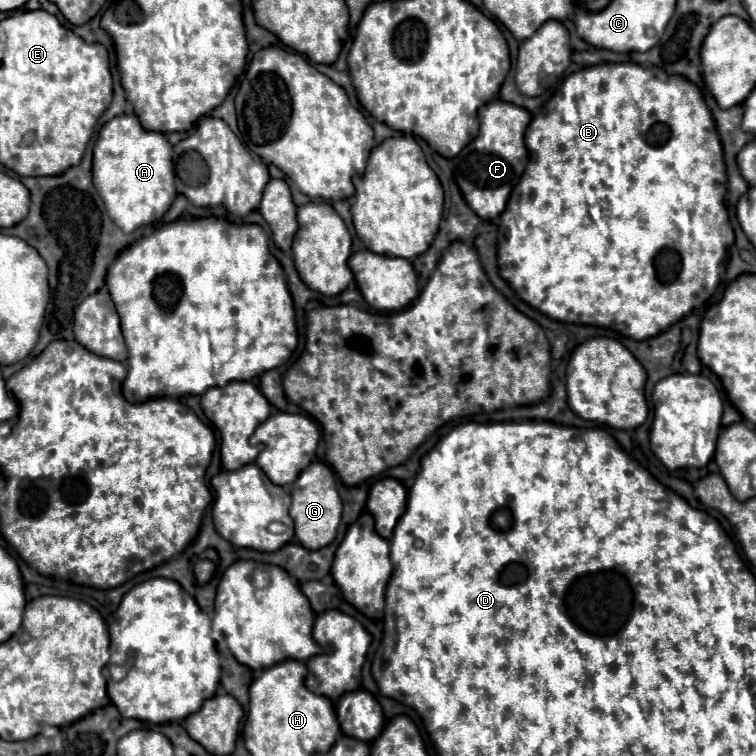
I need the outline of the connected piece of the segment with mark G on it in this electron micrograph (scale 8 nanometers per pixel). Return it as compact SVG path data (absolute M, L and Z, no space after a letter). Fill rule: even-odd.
M312 463L308 465L300 477L292 483L292 507L290 517L294 521L296 539L306 549L322 549L326 547L334 537L340 523L342 513L342 501L336 491L336 475L334 471L324 463Z

